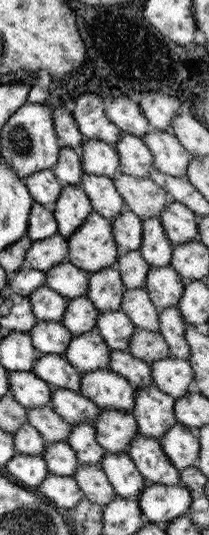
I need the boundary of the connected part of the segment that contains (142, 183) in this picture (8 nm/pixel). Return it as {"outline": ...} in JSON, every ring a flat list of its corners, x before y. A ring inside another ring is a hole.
{"outline":[[117,171,111,182,123,199,124,206,140,221,151,219,151,217,158,218,167,206,165,193,149,178,131,177]]}

